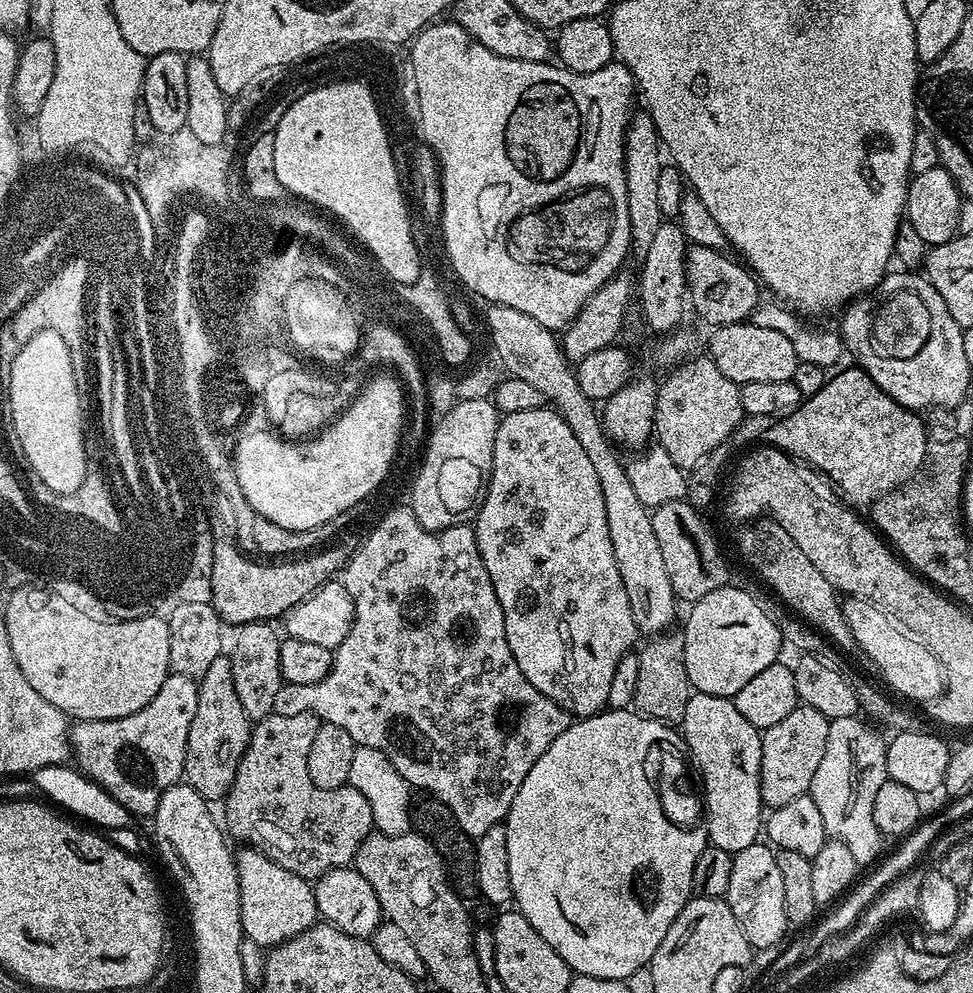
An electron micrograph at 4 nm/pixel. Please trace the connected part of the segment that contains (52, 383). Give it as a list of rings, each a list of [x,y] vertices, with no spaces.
[[[54,331],[34,334],[24,345],[24,352],[18,353],[16,373],[11,376],[14,381],[14,430],[22,444],[30,466],[34,468],[42,482],[60,495],[73,494],[86,477],[86,450],[83,444],[84,420],[77,406],[72,390],[75,385],[74,366],[70,364],[71,354],[66,343]]]

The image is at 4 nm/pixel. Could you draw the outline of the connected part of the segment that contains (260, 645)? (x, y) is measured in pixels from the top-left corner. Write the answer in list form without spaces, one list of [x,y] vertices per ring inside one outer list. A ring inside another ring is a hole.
[[[269,621],[248,623],[237,629],[237,636],[229,651],[230,676],[235,694],[247,716],[252,721],[264,720],[273,713],[274,697],[281,689],[281,637],[276,634]]]

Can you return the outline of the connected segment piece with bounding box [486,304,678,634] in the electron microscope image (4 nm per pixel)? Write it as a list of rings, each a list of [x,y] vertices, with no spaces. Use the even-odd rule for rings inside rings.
[[[493,304],[487,309],[486,328],[492,331],[492,348],[498,359],[504,363],[503,371],[510,376],[522,378],[522,382],[531,382],[543,394],[545,401],[574,430],[574,438],[582,445],[582,450],[590,457],[594,471],[598,473],[598,482],[602,485],[602,502],[606,502],[606,522],[610,526],[610,544],[614,546],[614,562],[618,562],[618,574],[622,574],[622,586],[626,586],[626,596],[630,598],[630,610],[634,614],[634,622],[641,633],[659,634],[673,627],[672,619],[676,616],[678,601],[676,592],[670,586],[670,574],[666,574],[666,562],[662,562],[662,550],[658,546],[658,538],[654,535],[652,513],[645,508],[642,498],[630,486],[628,469],[625,461],[619,460],[612,453],[613,441],[609,439],[602,423],[601,413],[597,405],[586,394],[580,385],[580,377],[564,354],[561,341],[553,329],[542,326],[542,322],[534,322],[530,314],[522,314],[522,310],[514,310],[510,306]]]

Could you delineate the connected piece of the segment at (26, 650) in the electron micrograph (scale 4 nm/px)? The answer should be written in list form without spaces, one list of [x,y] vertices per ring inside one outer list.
[[[11,590],[7,595],[8,601],[4,604],[2,622],[10,634],[10,650],[14,650],[14,662],[18,662],[18,670],[22,670],[22,674],[26,674],[26,682],[30,682],[30,686],[34,686],[34,690],[38,690],[38,694],[42,694],[42,698],[46,698],[46,702],[50,702],[50,706],[58,706],[58,710],[62,710],[64,715],[73,721],[113,720],[134,714],[138,710],[142,710],[142,706],[146,706],[146,702],[150,702],[150,698],[154,698],[154,694],[158,694],[162,682],[166,682],[166,678],[170,674],[170,630],[167,620],[143,618],[134,620],[131,624],[115,624],[115,626],[95,624],[91,615],[80,616],[75,610],[67,608],[63,602],[52,603],[51,599],[41,592]]]

